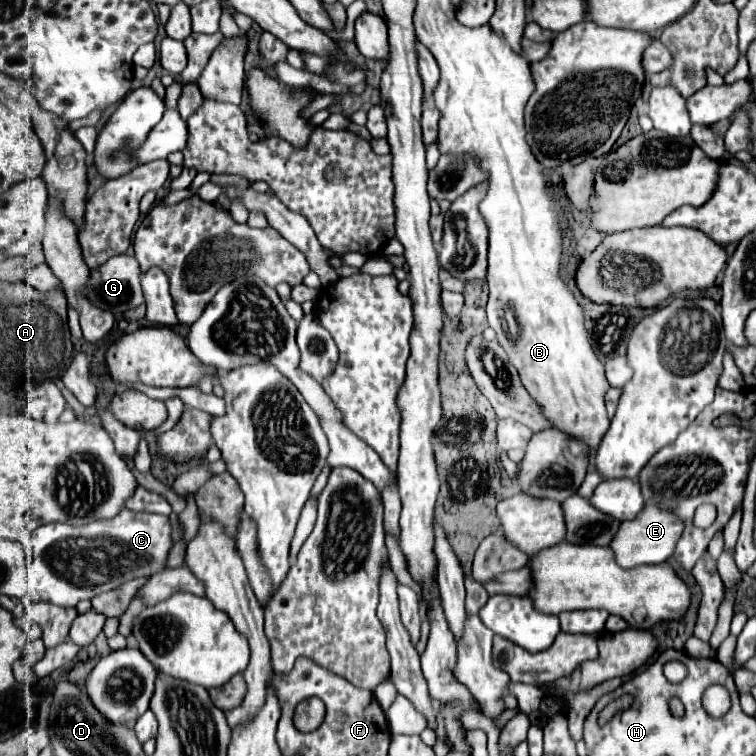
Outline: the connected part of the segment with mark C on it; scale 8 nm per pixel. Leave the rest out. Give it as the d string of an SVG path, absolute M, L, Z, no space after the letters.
M121 510L117 516L105 522L93 520L93 524L83 526L65 522L43 524L33 532L33 600L73 608L81 600L91 600L101 592L115 590L133 578L161 572L165 568L169 550L171 524L169 518L161 514Z

